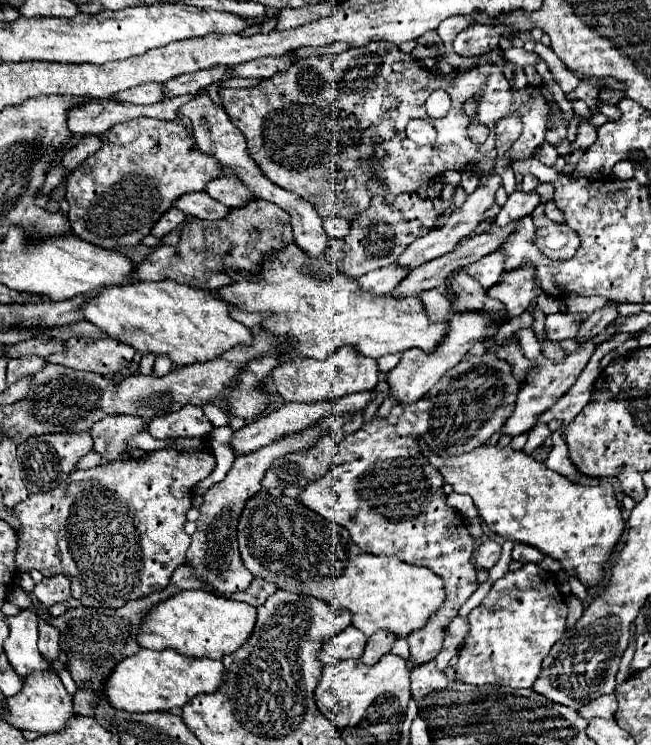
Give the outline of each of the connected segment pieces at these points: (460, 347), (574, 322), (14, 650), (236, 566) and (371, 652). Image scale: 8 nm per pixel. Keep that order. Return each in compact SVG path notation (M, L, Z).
M485 311L453 313L449 317L447 333L443 335L441 343L431 353L423 353L419 349L407 349L403 353L403 359L389 371L389 387L393 391L391 395L399 403L413 403L413 401L421 399L421 395L429 393L431 387L467 355L467 351L473 347L473 343L479 341L489 329L493 329L493 325L495 325L495 319L491 319L489 313L485 315Z
M555 313L555 315L547 315L545 319L545 337L549 341L563 341L563 339L571 339L577 333L577 327L581 325L581 317L579 313Z
M25 609L21 611L19 615L13 615L13 617L7 617L7 623L9 623L9 637L5 639L5 655L9 659L9 663L13 665L15 673L25 679L37 671L49 671L49 663L45 661L45 657L39 653L37 649L37 613L33 609Z
M333 411L325 419L321 419L321 423L317 423L317 427L311 427L309 431L301 431L297 435L289 435L285 439L279 439L277 443L261 447L255 453L237 455L227 477L221 483L215 483L203 495L203 505L199 507L201 515L195 521L197 531L191 535L191 545L187 551L187 565L193 569L195 579L209 585L213 591L217 591L221 595L245 591L249 587L249 583L253 581L253 575L243 567L239 551L237 551L237 539L235 539L237 537L237 521L239 521L239 515L241 515L247 499L253 497L261 489L261 479L263 479L265 471L269 469L269 465L273 463L273 459L277 459L285 453L297 451L297 449L311 447L317 441L317 437L321 437L325 431L341 431L341 427L343 427L343 413Z
M379 629L377 633L373 633L373 635L367 639L365 653L363 653L361 661L367 663L367 665L377 663L377 659L381 659L381 655L385 655L385 653L391 651L393 643L395 643L395 637L393 637L389 631L381 631L381 629Z

